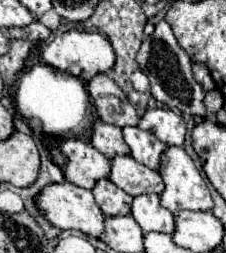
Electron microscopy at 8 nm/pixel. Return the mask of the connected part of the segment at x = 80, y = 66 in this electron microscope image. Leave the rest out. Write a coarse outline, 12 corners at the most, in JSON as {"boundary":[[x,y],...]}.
{"boundary":[[72,29],[44,47],[44,63],[90,81],[116,55],[102,33]]}

